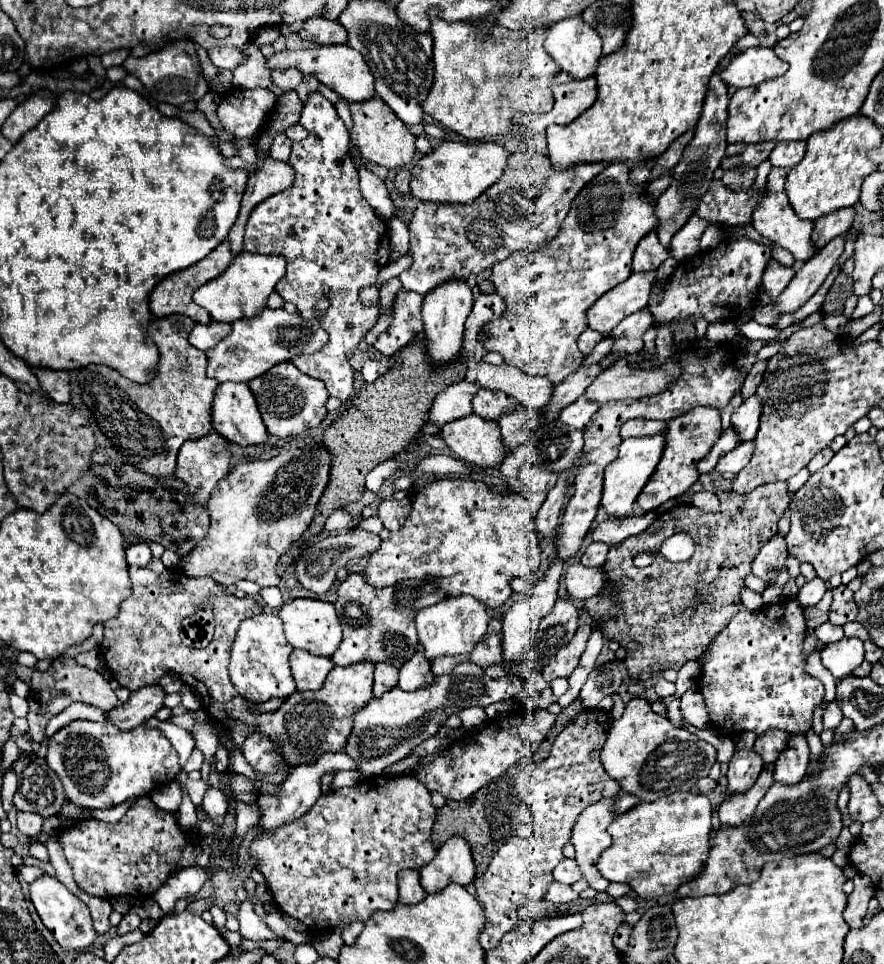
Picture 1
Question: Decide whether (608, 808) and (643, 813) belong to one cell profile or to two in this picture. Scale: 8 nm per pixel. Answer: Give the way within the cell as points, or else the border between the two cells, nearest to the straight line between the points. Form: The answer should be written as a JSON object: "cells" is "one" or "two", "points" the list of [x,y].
{"cells":"two","points":[[611,883],[597,869],[597,863],[602,852],[612,845],[612,837],[607,831],[608,826],[619,815],[629,812],[641,802]]}

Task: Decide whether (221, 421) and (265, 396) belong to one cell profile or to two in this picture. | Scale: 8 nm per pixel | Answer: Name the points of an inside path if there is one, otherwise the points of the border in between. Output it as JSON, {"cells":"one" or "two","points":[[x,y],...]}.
{"cells":"two","points":[[248,383],[252,394],[255,394],[254,398],[256,399],[258,410],[268,429],[269,435]]}

